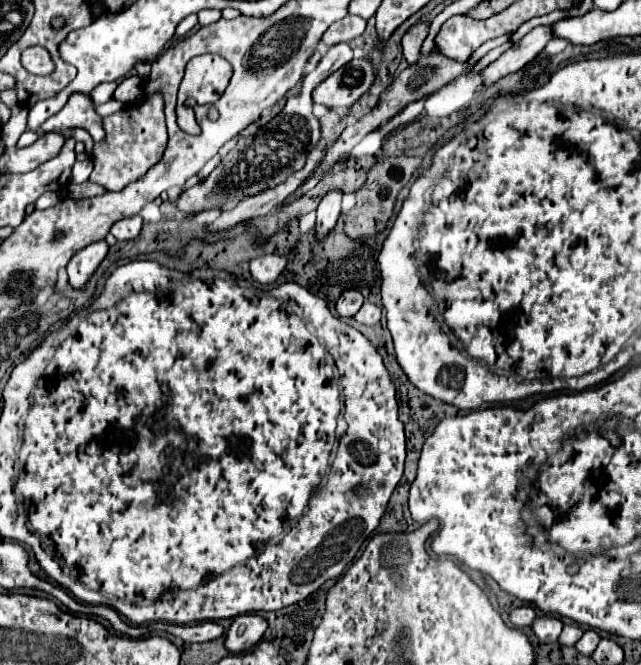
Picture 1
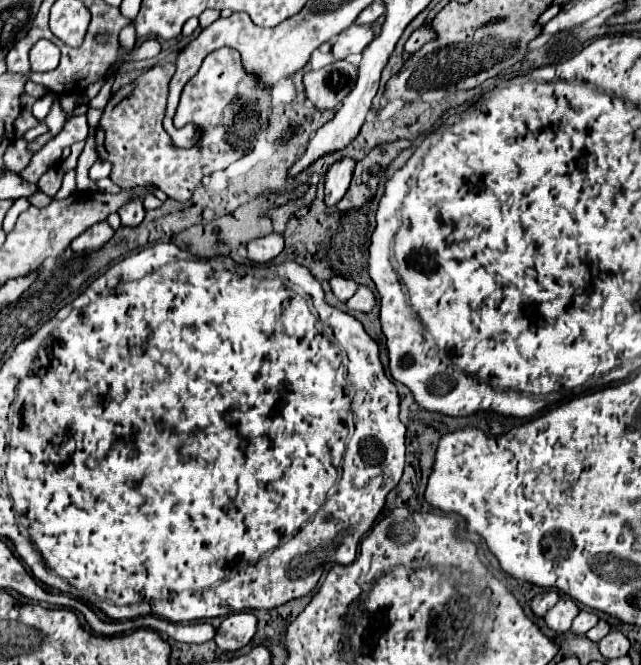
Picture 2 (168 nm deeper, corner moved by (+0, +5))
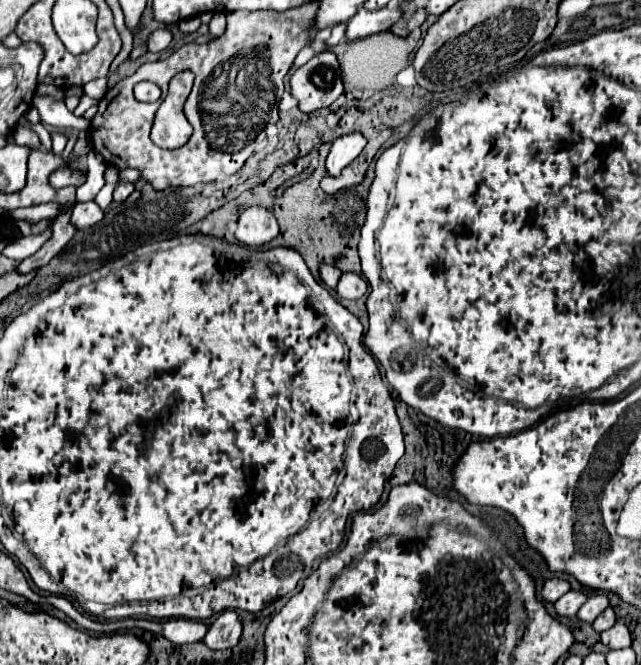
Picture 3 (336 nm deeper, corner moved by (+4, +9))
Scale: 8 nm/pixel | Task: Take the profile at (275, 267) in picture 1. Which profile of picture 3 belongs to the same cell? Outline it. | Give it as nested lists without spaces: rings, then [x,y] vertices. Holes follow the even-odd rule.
[[[259,206],[247,208],[239,216],[237,224],[239,224],[239,228],[235,232],[235,238],[249,248],[261,248],[263,244],[269,244],[279,234],[275,216]]]

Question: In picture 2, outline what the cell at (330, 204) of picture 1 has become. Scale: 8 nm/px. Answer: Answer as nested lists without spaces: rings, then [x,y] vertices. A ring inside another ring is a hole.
[[[345,156],[337,160],[325,174],[325,202],[327,206],[335,206],[347,192],[353,178],[355,160]]]

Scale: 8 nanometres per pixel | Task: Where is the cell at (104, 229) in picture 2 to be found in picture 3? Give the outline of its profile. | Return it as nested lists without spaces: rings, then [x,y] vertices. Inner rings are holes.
[[[83,202],[83,204],[73,206],[71,222],[73,222],[73,226],[77,226],[77,230],[85,230],[85,228],[101,222],[103,216],[105,214],[101,212],[101,208],[95,202]]]

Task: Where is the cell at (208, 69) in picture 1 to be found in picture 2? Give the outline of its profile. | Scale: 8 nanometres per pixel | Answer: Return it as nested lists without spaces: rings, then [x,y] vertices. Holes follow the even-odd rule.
[[[219,48],[211,52],[199,72],[187,82],[181,102],[177,108],[177,124],[195,124],[201,128],[201,138],[193,148],[177,148],[169,134],[163,130],[163,112],[167,105],[168,85],[175,71],[173,63],[159,64],[153,66],[151,70],[143,72],[137,76],[133,82],[121,86],[115,96],[111,96],[109,104],[103,110],[99,128],[95,132],[95,142],[97,142],[97,154],[101,160],[109,160],[113,164],[111,180],[121,186],[121,188],[135,188],[135,186],[155,186],[163,190],[169,198],[177,202],[187,202],[193,196],[193,190],[197,184],[217,172],[225,170],[229,164],[239,160],[243,154],[251,150],[251,142],[255,140],[257,132],[261,130],[261,116],[271,108],[271,90],[261,86],[253,74],[247,74],[247,70],[241,64],[241,54],[233,48]]]

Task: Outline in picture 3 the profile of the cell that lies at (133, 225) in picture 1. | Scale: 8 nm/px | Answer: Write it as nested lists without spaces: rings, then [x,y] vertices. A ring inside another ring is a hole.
[[[119,182],[117,188],[115,188],[115,192],[113,192],[113,200],[115,200],[115,202],[125,202],[125,200],[131,196],[133,190],[135,190],[133,184],[129,184],[129,182]]]

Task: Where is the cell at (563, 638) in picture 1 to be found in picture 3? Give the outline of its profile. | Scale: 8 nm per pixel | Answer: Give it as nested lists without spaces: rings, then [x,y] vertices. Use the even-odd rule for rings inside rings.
[[[595,594],[595,596],[589,596],[589,600],[579,608],[577,612],[577,618],[583,620],[583,622],[593,622],[605,608],[609,606],[609,600],[605,594]]]

